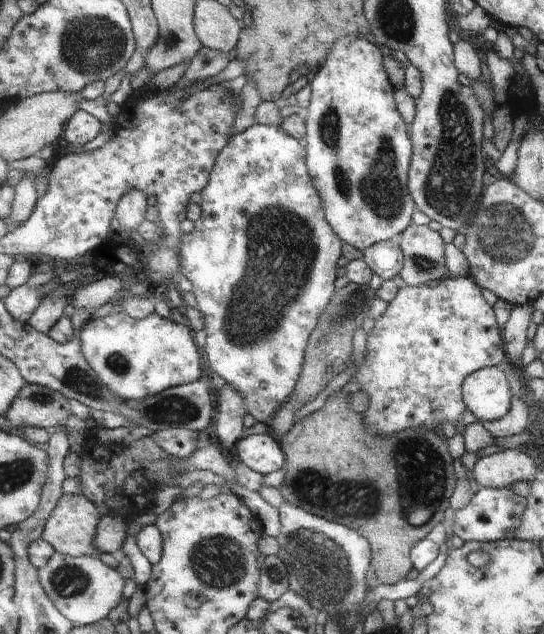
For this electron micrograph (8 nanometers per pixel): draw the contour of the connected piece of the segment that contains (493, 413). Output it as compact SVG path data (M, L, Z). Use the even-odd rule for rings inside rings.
M498 365L468 374L462 382L461 392L464 407L478 420L499 420L510 408L510 392Z

